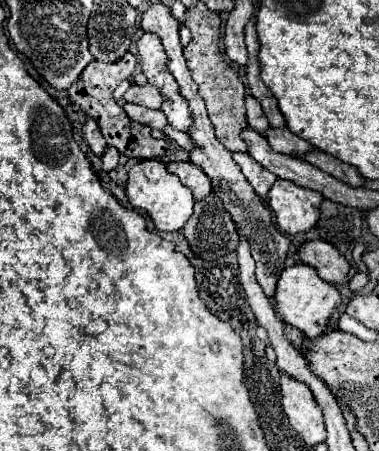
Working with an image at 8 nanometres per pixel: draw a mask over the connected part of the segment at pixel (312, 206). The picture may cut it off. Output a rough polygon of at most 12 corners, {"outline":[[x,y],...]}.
{"outline":[[276,179],[268,205],[286,235],[320,219],[322,193]]}

